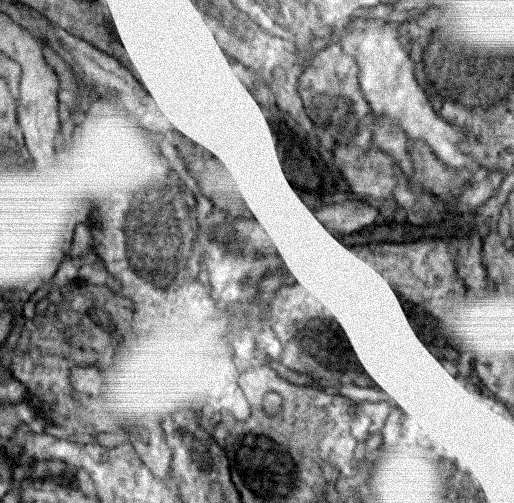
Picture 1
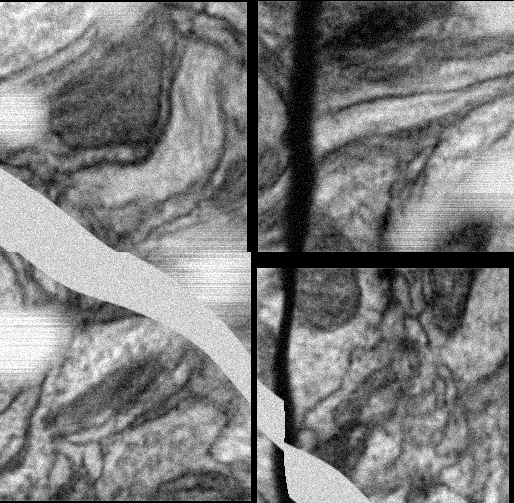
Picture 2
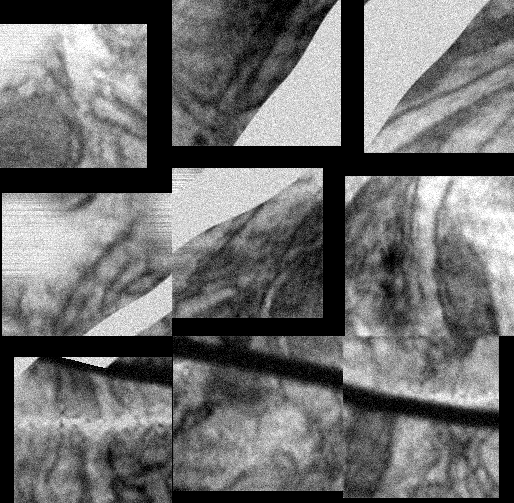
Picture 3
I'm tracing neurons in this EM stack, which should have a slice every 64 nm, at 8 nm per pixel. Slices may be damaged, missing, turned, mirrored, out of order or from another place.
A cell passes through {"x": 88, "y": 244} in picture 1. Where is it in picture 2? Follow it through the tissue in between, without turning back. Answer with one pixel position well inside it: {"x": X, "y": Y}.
{"x": 399, "y": 289}

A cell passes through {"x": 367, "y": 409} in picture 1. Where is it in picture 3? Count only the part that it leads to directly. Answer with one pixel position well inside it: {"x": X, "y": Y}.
{"x": 130, "y": 494}

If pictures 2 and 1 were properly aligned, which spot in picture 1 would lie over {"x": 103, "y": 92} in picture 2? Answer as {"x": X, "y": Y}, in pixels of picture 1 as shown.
{"x": 480, "y": 58}

